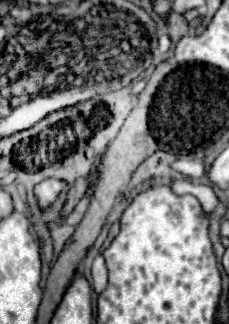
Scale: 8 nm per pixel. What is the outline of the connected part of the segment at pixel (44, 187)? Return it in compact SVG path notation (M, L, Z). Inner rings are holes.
M44 180L44 182L40 182L36 186L36 190L34 190L40 208L50 206L58 198L58 194L60 194L62 188L64 188L64 182L60 182L60 180Z

